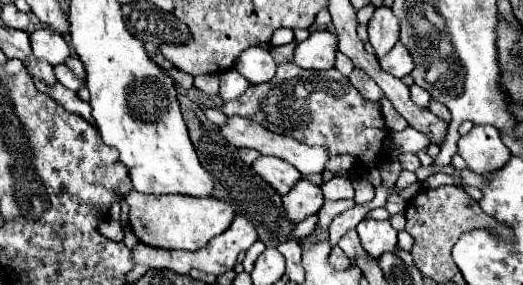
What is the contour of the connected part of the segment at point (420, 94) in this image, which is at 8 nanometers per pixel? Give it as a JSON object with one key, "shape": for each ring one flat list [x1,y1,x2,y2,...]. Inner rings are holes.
{"shape":[[411,85,409,87,409,91,411,91,411,99,419,105,419,107,427,107,427,103,429,103,429,93,425,91,425,89,421,89,421,87,417,87,417,85]]}

